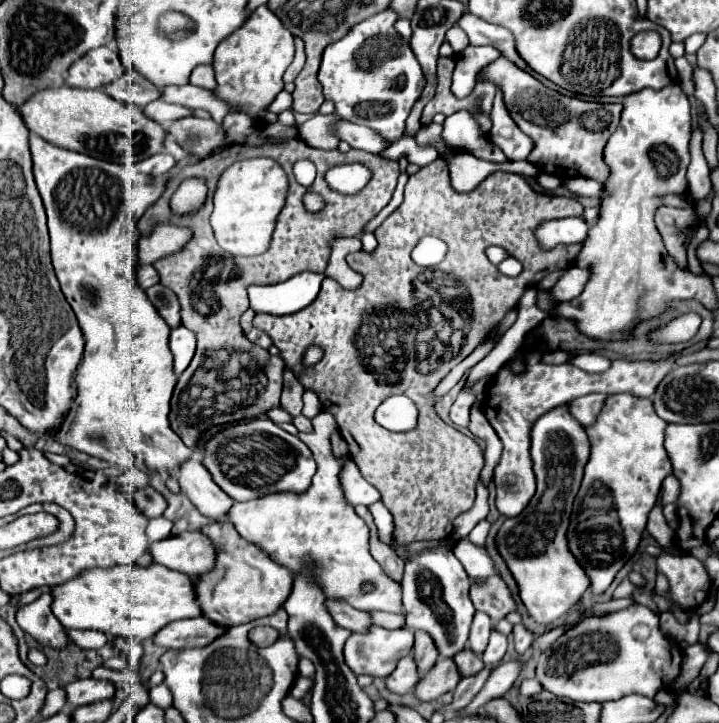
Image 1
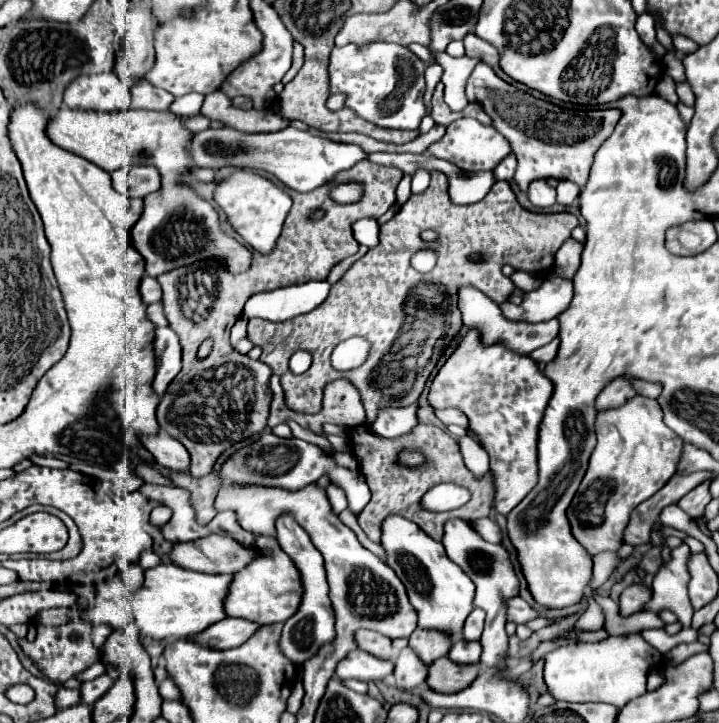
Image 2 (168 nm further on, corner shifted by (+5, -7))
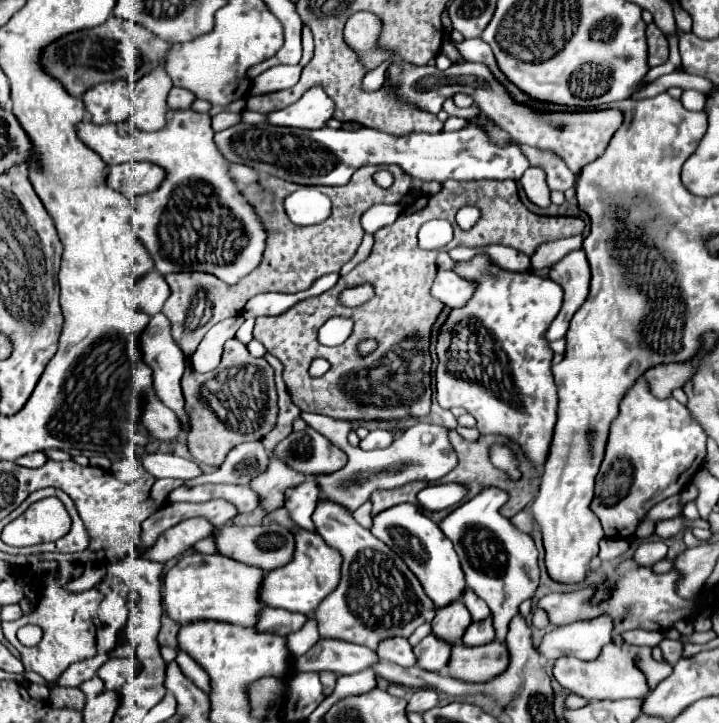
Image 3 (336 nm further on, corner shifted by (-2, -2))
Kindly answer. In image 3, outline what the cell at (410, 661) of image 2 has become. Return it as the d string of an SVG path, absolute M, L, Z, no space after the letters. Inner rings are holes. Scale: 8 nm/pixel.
M427 635L413 651L417 655L417 665L429 671L445 671L449 659L451 659L453 643L439 639L437 635Z

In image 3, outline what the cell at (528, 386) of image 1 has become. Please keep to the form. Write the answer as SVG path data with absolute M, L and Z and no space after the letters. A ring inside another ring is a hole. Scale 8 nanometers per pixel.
M477 253L469 261L455 263L453 271L461 279L475 283L475 293L461 309L449 309L445 323L439 327L435 345L439 357L435 373L437 401L443 409L463 407L467 413L471 413L477 419L479 433L505 435L511 441L519 443L529 459L541 469L551 445L557 411L557 387L551 373L553 351L549 347L549 341L545 339L545 333L561 309L561 287L555 281L539 277L531 271L513 273L501 269L485 253Z

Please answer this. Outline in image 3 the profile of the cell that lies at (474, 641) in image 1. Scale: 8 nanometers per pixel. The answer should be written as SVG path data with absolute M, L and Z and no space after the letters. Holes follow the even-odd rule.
M465 589L463 591L463 603L465 603L465 607L469 609L469 613L471 613L471 617L473 617L473 621L481 621L481 619L485 619L485 617L489 617L491 613L489 613L489 607L485 605L485 601L481 599L481 597L477 597L475 595L475 591L473 589Z

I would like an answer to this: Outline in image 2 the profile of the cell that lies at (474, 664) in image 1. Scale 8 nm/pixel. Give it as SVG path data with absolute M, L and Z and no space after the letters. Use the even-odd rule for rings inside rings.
M456 640L448 652L448 658L456 664L478 664L480 662L480 642Z

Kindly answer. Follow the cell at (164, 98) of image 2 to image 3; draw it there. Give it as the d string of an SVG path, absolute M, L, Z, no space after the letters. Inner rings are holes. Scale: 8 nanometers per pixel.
M173 87L169 93L169 107L171 109L189 109L195 99L197 97L191 91L181 89L181 87Z

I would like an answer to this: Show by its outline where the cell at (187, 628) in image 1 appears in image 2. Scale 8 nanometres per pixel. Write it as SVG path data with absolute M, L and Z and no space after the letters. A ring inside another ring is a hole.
M224 618L220 622L214 622L206 630L192 634L190 640L212 650L226 650L246 642L246 638L250 638L250 634L254 634L256 628L258 624L254 622L246 622L240 618Z

